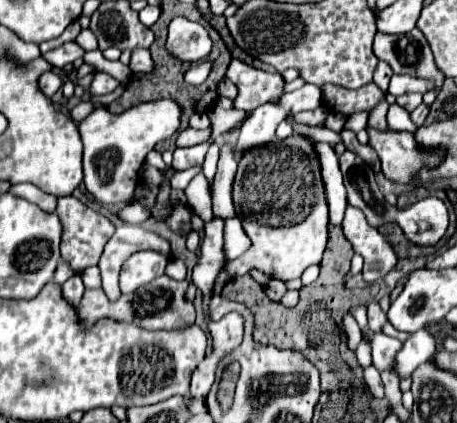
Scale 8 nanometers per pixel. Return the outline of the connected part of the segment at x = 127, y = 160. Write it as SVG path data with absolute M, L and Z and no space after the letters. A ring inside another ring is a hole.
M157 99L139 103L121 115L113 115L105 107L97 107L85 121L79 123L83 141L83 183L85 189L101 205L129 203L141 183L141 167L145 155L159 143L169 139L181 125L181 105L173 99Z

